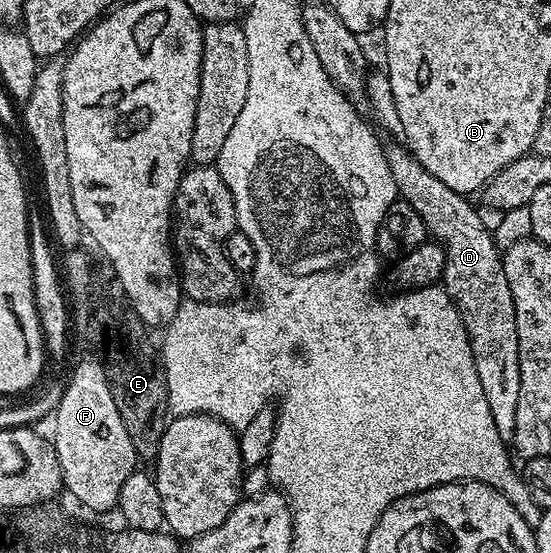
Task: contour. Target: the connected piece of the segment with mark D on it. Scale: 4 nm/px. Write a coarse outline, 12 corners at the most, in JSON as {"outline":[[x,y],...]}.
{"outline":[[402,143],[396,193],[445,250],[441,286],[477,379],[514,441],[521,362],[513,294],[492,229]]}

